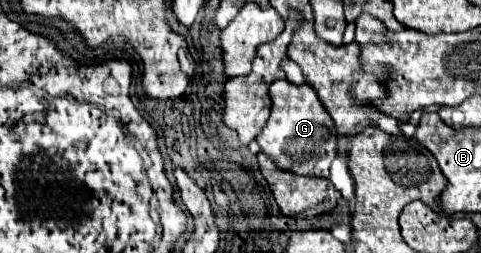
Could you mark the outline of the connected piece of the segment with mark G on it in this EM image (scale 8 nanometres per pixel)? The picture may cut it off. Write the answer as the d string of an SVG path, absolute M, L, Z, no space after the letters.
M274 80L270 84L272 112L268 124L258 134L260 148L274 158L282 170L294 170L298 174L318 174L328 178L330 162L338 156L338 134L328 110L318 98L316 90L308 84L292 84L288 80Z

